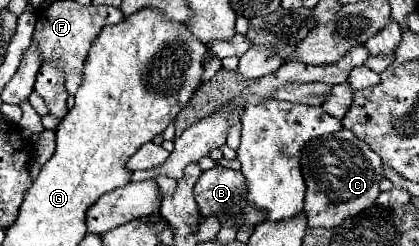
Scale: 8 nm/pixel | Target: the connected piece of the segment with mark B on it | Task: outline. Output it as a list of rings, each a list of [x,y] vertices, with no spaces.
[[[214,166],[202,172],[194,186],[194,200],[198,202],[202,216],[220,216],[222,224],[236,224],[236,228],[254,228],[262,222],[262,212],[258,212],[258,208],[250,208],[246,200],[244,176],[226,166]]]

